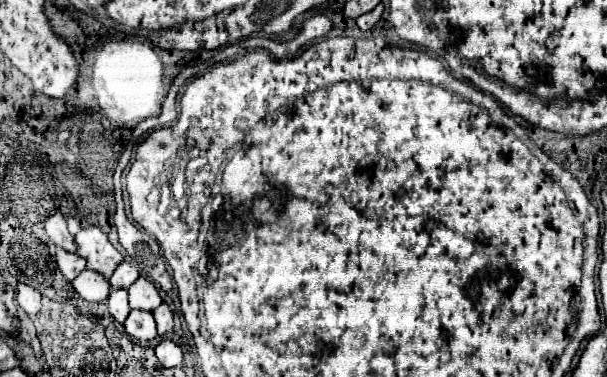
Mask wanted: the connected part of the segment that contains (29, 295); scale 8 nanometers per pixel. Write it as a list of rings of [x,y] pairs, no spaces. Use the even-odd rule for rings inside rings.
[[[18,285],[18,303],[26,311],[26,315],[36,317],[40,313],[40,307],[42,307],[40,299],[42,299],[42,295],[34,287]]]

